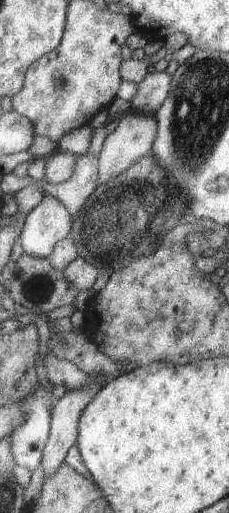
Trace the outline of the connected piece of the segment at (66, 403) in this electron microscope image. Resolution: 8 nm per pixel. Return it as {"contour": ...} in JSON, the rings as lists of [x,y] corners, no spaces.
{"contour":[[[104,382],[88,384],[81,388],[68,390],[61,399],[57,399],[51,409],[51,428],[49,438],[43,449],[43,458],[41,461],[44,473],[49,476],[57,467],[64,462],[68,449],[76,445],[78,441],[78,424],[79,417],[86,406],[96,397],[99,389],[104,387]]]}

